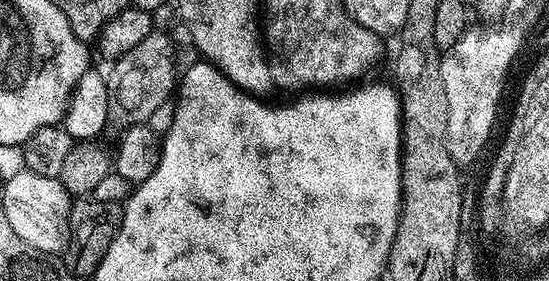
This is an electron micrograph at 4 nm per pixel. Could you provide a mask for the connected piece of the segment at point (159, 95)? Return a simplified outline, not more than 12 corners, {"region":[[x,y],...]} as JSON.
{"region":[[153,30],[115,61],[108,118],[123,130],[169,103],[172,44]]}

